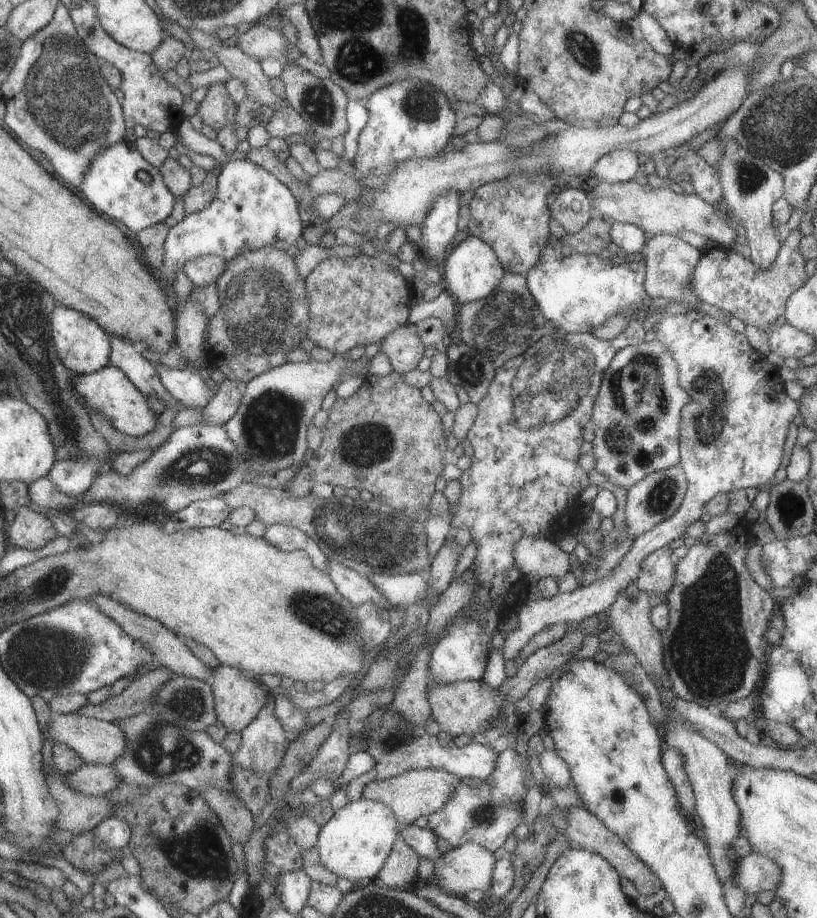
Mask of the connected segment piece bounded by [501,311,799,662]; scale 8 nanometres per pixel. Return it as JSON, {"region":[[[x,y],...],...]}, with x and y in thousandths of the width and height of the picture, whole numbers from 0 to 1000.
{"region":[[[838,340],[820,342],[807,346],[802,353],[803,370],[819,377],[824,393],[829,394],[831,403],[832,423],[842,429],[842,438],[834,444],[832,461],[832,495],[831,505],[841,519],[842,532],[835,549],[827,560],[808,571],[799,573],[793,580],[778,584],[774,597],[759,611],[750,623],[738,631],[729,631],[722,637],[706,639],[698,646],[683,646],[676,651],[644,655],[639,662],[632,667],[633,684],[617,693],[614,712],[618,721],[634,720],[636,709],[657,688],[681,679],[709,679],[721,671],[741,668],[749,660],[756,646],[769,638],[771,633],[778,633],[783,623],[785,612],[798,600],[816,595],[824,588],[836,586],[840,575],[851,569],[860,569],[863,563],[863,549],[874,542],[875,538],[892,537],[906,532],[933,533],[935,527],[947,522],[957,501],[957,491],[965,463],[978,450],[977,438],[969,436],[960,424],[955,404],[950,398],[942,395],[939,389],[925,382],[917,374],[911,363],[901,362],[879,345],[868,343],[854,347],[840,349]]]}

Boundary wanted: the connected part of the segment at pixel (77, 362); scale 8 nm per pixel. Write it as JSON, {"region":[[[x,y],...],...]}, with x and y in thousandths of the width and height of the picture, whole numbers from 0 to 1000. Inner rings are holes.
{"region":[[[70,333],[60,343],[62,367],[75,393],[91,406],[114,406],[135,397],[136,373],[133,364],[114,346],[93,337]]]}

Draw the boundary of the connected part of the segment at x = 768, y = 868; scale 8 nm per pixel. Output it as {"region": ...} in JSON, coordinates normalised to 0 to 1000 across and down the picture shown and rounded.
{"region":[[[923,928],[902,935],[900,941],[902,964],[914,974],[925,975],[934,969],[947,969],[957,950],[949,939]]]}

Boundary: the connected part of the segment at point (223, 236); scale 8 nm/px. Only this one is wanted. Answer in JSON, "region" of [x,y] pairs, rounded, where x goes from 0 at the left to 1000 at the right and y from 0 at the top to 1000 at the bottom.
{"region":[[[288,173],[279,175],[266,192],[264,207],[259,208],[262,215],[257,221],[248,224],[245,230],[228,234],[207,251],[202,261],[201,285],[192,298],[204,312],[209,325],[211,301],[213,294],[223,293],[229,283],[247,278],[264,278],[275,283],[289,278],[305,276],[311,271],[334,268],[344,273],[351,273],[355,268],[362,268],[362,261],[371,256],[371,244],[366,234],[366,223],[355,206],[340,196],[330,186],[316,181],[306,174]]]}

